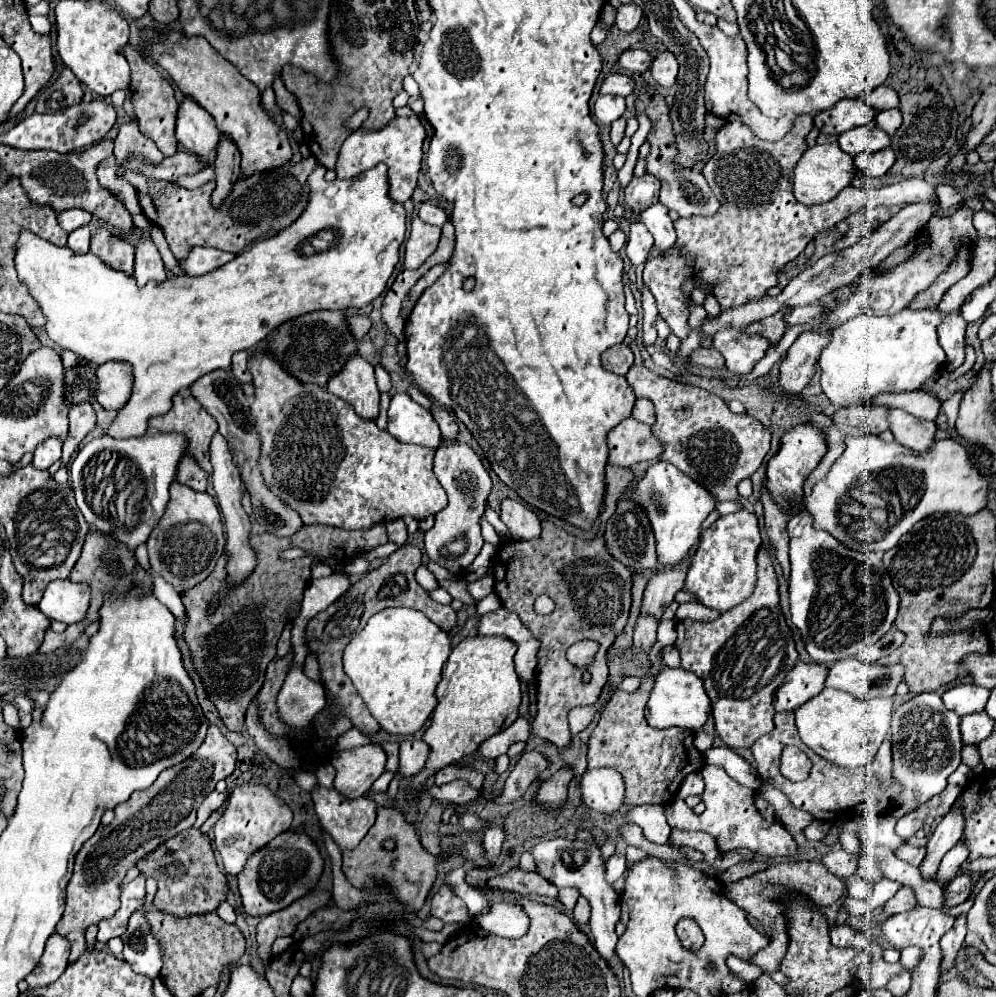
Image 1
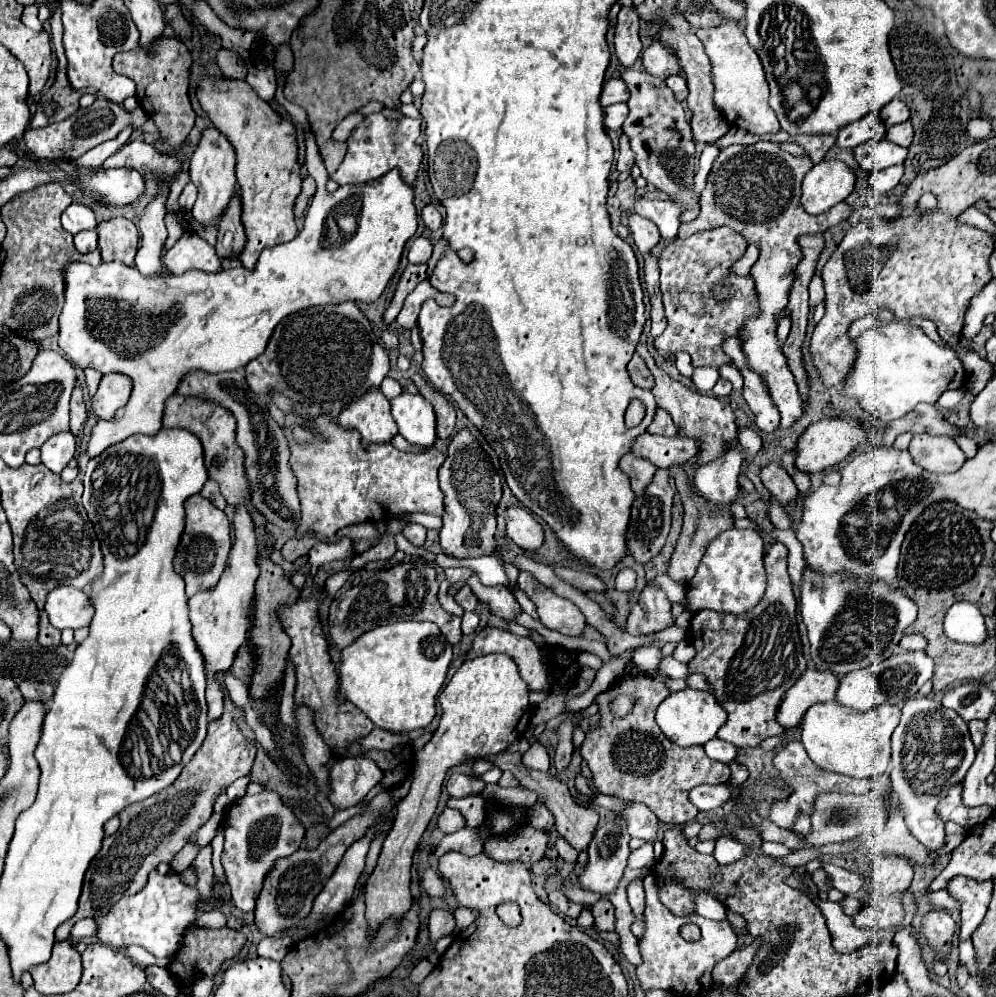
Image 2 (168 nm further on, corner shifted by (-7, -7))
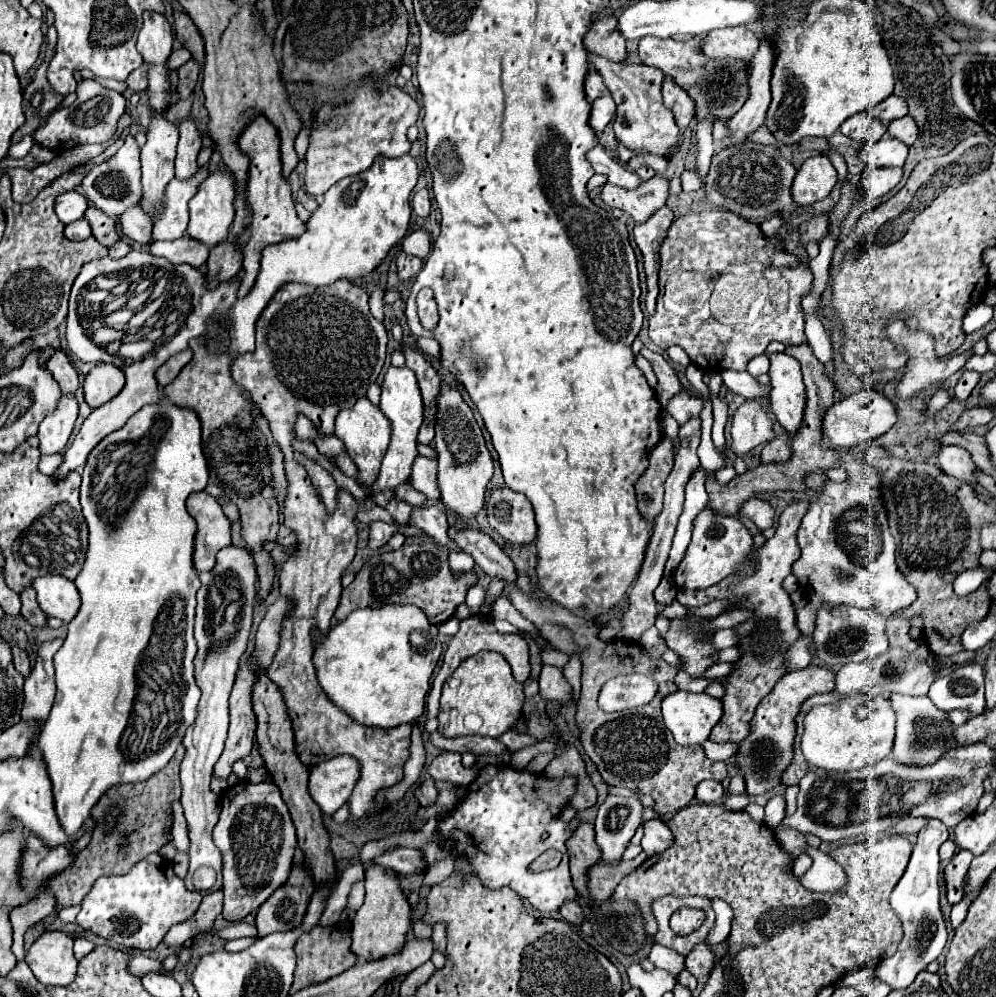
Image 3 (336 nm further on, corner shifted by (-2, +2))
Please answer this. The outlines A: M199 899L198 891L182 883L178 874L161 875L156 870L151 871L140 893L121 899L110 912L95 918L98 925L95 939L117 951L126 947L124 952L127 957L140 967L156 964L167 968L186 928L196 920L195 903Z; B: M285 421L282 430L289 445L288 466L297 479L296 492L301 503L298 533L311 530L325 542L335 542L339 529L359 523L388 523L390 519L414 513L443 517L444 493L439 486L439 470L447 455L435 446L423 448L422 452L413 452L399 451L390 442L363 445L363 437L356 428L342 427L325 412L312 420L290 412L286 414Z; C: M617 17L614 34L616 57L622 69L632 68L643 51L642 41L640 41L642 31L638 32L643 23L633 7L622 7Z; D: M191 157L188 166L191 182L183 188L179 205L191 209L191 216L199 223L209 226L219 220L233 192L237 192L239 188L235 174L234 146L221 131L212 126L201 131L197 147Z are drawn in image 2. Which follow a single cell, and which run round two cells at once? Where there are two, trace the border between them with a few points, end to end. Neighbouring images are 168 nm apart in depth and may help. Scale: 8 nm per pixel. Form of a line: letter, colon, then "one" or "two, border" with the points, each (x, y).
A: two, border (126, 947), (129, 944), (138, 944), (158, 958), (170, 957)
B: one
C: one
D: two, border (190, 182), (196, 189), (196, 197), (191, 208)

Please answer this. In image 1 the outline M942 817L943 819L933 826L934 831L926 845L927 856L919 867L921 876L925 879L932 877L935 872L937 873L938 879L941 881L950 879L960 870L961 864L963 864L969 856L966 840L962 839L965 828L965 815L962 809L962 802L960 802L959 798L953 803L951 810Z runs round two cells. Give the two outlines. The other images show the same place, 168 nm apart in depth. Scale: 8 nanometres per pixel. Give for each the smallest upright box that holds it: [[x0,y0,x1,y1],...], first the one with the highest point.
[[919,798,965,879],[936,839,969,881]]

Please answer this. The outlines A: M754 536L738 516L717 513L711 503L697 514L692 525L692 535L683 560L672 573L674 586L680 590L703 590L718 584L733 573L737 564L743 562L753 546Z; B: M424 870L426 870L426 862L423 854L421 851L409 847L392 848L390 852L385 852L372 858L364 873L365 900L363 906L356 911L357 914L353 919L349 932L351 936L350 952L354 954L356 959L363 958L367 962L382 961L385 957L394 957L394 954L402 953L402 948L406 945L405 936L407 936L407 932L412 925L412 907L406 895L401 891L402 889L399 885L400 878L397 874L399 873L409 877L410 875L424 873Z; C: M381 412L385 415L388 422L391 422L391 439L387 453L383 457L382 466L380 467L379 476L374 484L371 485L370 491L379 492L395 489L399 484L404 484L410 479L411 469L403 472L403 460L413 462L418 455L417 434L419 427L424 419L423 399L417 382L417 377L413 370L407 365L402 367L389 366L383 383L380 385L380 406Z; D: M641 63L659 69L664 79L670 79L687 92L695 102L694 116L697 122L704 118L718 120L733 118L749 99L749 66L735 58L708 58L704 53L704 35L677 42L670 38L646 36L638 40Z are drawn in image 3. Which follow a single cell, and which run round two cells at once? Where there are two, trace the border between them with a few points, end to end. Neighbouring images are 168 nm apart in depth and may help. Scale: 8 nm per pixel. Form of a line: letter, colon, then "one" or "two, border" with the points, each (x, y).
A: one
B: two, border (371, 862), (392, 868), (397, 873)
C: one
D: one

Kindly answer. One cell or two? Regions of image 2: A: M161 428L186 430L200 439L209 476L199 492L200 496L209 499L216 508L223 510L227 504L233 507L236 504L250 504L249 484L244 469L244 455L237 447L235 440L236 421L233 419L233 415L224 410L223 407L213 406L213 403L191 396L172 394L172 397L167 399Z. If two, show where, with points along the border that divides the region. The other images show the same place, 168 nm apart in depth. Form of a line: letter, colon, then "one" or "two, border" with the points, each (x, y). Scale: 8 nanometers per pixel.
A: two, border (209, 478), (217, 484), (219, 492), (227, 503)

